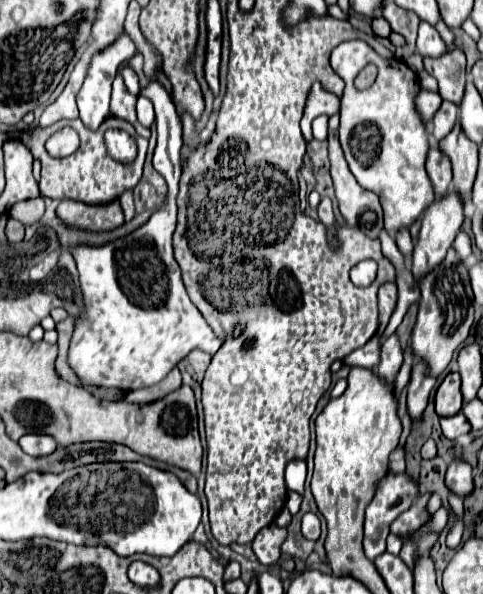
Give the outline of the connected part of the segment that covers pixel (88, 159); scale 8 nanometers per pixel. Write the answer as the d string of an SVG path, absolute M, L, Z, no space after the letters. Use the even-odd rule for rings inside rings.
M108 116L102 126L98 130L90 130L84 126L84 122L80 118L74 118L74 120L60 120L62 124L74 128L80 136L80 148L76 150L76 154L72 156L66 156L66 158L52 158L46 150L44 150L44 128L30 128L30 130L24 130L24 132L18 132L16 138L24 142L24 146L32 152L34 160L40 160L42 164L42 178L40 178L40 192L42 196L46 198L56 198L56 200L78 200L78 202L84 202L84 204L110 204L114 200L118 200L124 190L132 190L140 178L142 178L142 166L144 166L144 156L146 156L146 148L148 148L148 142L138 138L138 156L134 160L134 164L130 166L124 166L120 162L114 162L108 152L106 152L106 146L104 146L104 132L108 128L122 128L126 130L128 134L136 134L134 126L122 118L116 118L116 116Z

